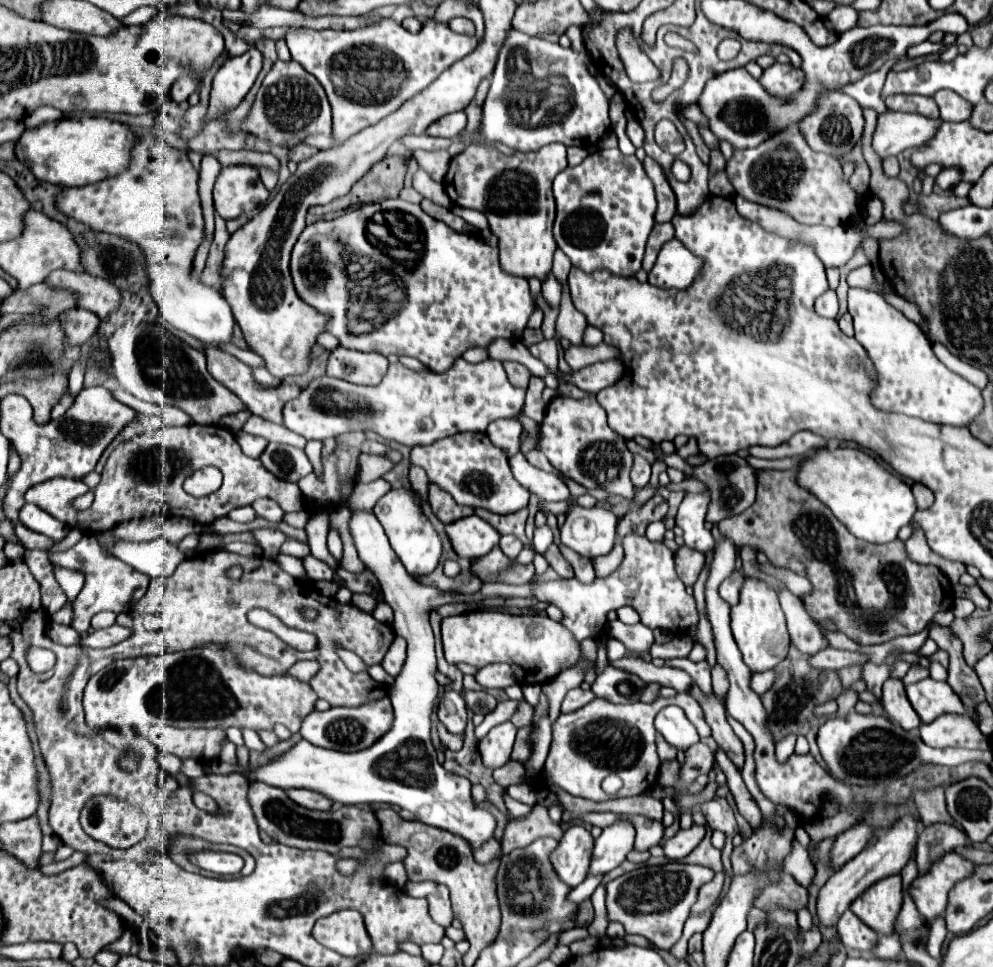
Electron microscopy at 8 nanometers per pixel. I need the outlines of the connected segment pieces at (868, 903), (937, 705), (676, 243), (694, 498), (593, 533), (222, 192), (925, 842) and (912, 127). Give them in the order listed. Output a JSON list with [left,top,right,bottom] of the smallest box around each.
[[850,874,902,934],[906,678,966,724],[648,238,700,288],[676,492,714,554],[560,504,618,560],[214,166,270,220],[916,824,968,874],[872,110,942,158]]

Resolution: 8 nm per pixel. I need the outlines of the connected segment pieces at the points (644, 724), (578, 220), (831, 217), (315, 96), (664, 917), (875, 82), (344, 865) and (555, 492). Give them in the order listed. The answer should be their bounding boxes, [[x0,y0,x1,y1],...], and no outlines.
[[536,694,712,802],[554,148,654,276],[726,122,864,228],[242,60,332,150],[606,862,714,950],[840,56,906,112],[336,858,360,876],[510,454,570,500]]

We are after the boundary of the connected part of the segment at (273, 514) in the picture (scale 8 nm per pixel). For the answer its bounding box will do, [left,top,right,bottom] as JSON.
[252,498,284,522]

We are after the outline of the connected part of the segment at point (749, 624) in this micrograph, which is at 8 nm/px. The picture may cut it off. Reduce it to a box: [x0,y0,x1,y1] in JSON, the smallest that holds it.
[730,576,790,672]

